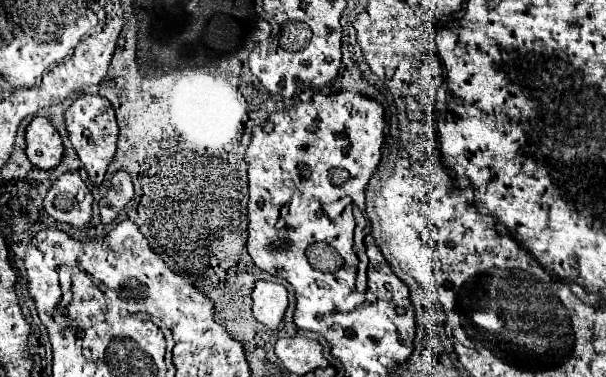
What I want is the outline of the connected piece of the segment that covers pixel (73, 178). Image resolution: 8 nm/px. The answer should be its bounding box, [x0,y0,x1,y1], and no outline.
[44,172,92,228]

